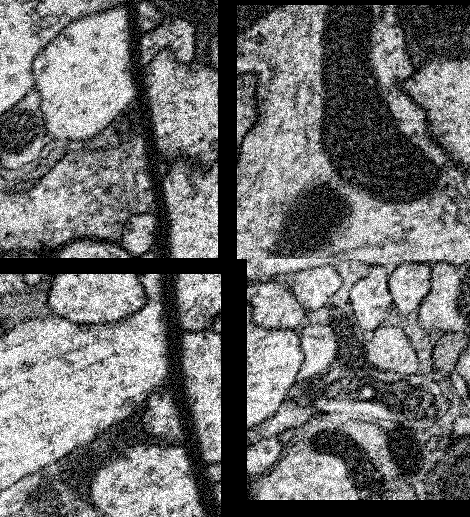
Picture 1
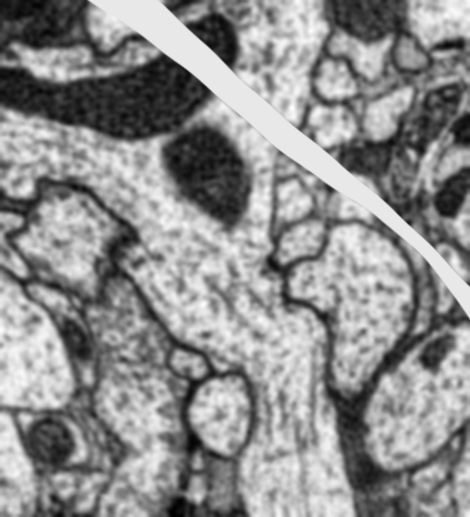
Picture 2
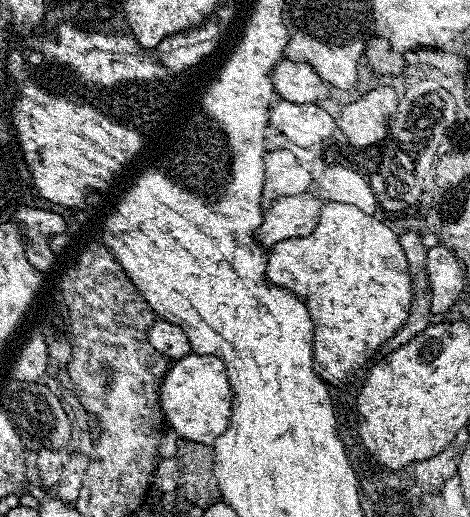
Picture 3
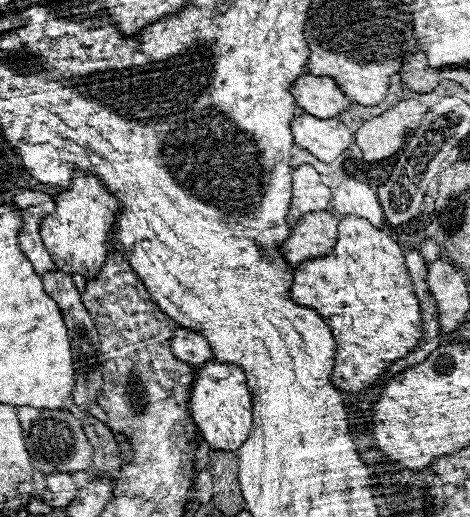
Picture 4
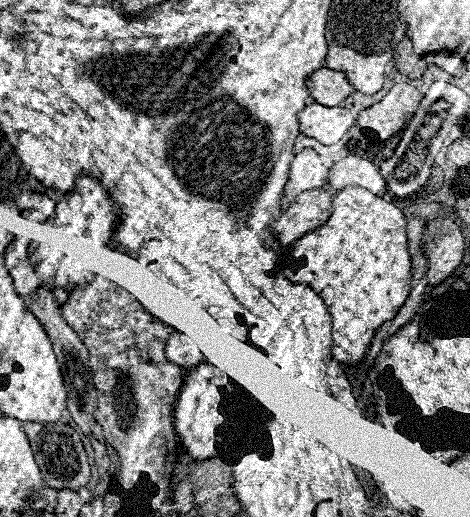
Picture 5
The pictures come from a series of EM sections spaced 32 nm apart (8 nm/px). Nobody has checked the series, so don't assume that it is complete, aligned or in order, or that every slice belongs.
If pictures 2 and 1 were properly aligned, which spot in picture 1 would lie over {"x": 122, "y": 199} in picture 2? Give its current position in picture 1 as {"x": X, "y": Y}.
{"x": 256, "y": 152}

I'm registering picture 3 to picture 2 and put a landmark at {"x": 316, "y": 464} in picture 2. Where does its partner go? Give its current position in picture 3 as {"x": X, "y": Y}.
{"x": 311, "y": 449}

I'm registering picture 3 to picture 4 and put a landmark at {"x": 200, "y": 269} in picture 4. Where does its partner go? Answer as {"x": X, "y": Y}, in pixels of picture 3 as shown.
{"x": 184, "y": 263}

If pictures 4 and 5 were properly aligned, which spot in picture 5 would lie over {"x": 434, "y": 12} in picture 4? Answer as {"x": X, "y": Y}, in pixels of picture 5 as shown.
{"x": 415, "y": 0}

